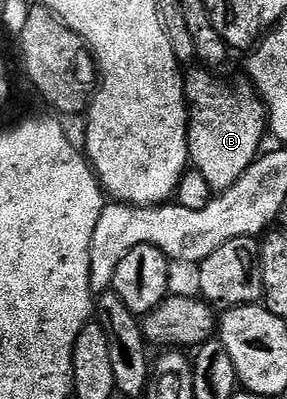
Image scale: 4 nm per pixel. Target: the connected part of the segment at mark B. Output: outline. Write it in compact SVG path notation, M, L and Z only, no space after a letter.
M196 67L196 70L192 74L187 74L184 77L184 99L188 103L188 160L191 168L197 169L200 174L206 178L206 183L210 183L213 194L219 195L225 193L230 187L234 187L234 183L238 183L242 179L242 175L257 157L261 156L262 148L260 144L264 141L264 133L269 132L268 128L268 110L264 108L264 102L260 100L259 93L256 92L255 88L251 84L243 83L244 85L231 85L228 81L223 81L220 75L217 75L213 70L207 67Z

